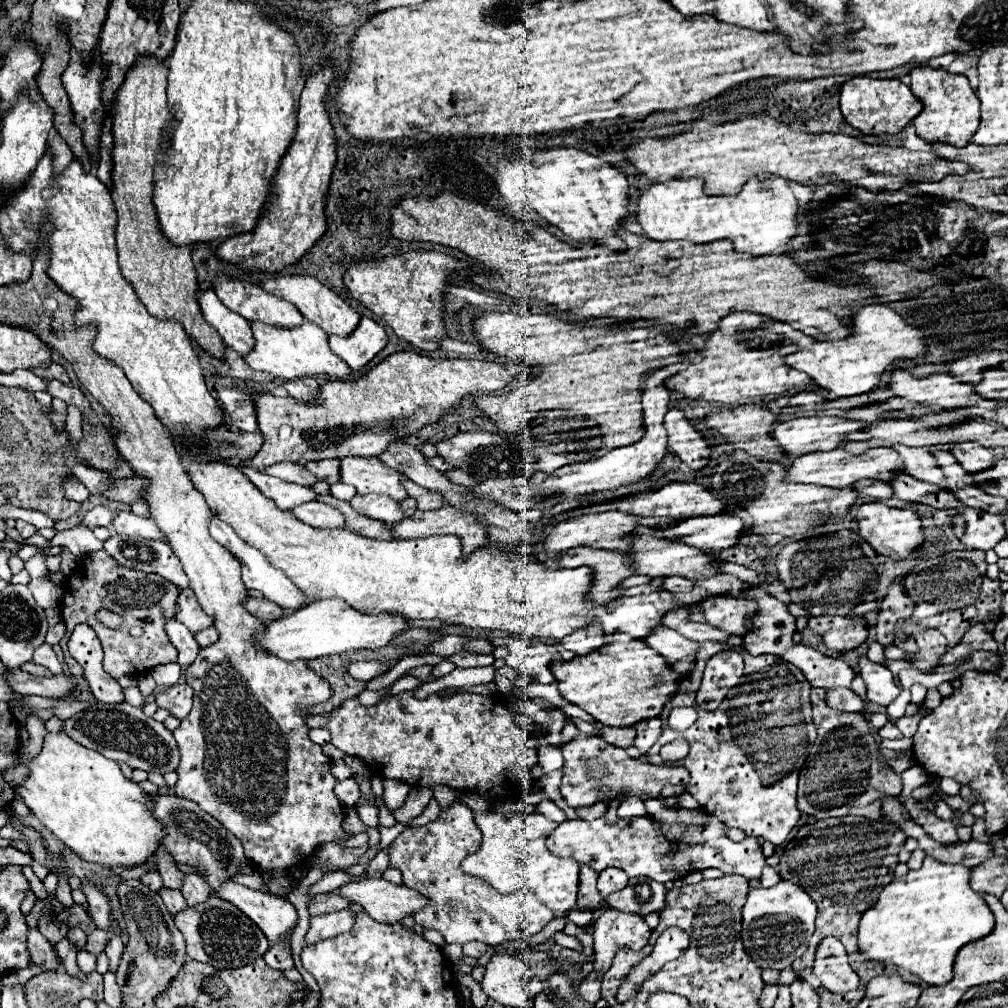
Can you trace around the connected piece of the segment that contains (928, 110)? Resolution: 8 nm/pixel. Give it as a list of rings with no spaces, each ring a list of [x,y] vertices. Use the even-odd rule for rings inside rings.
[[[917,66],[911,70],[911,92],[921,100],[923,112],[913,120],[917,136],[929,144],[943,142],[963,148],[971,142],[979,124],[979,98],[971,90],[969,80],[947,70],[935,70],[931,66]]]

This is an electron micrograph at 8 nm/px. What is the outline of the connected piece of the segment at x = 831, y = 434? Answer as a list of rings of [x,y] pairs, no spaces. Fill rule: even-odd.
[[[839,416],[795,418],[789,422],[779,422],[771,436],[779,442],[779,446],[787,452],[789,458],[797,458],[797,456],[817,452],[817,450],[833,450],[833,448],[841,446],[843,442],[867,440],[867,436],[861,436],[867,426],[869,426],[867,422],[859,422],[859,420],[851,420],[851,418],[839,418]]]

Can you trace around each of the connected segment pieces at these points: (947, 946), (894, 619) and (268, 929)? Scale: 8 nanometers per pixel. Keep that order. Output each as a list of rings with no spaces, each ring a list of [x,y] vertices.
[[[925,858],[923,866],[919,870],[911,870],[907,874],[907,880],[895,880],[887,884],[881,890],[879,902],[869,908],[859,924],[859,948],[865,956],[871,960],[893,964],[897,968],[909,970],[911,974],[919,976],[929,986],[943,986],[951,980],[951,968],[957,952],[979,938],[985,938],[989,932],[993,932],[995,916],[985,904],[985,900],[971,890],[969,886],[971,870],[965,866],[953,866],[937,862],[935,858]]]
[[[895,580],[889,586],[889,592],[885,596],[885,600],[881,602],[879,608],[879,618],[877,618],[877,642],[879,644],[891,644],[893,642],[893,632],[895,632],[895,624],[909,618],[913,614],[913,600],[907,596],[907,592],[903,590],[903,582]]]
[[[225,882],[215,894],[245,912],[261,928],[271,944],[297,926],[299,918],[295,906],[285,898],[273,896],[269,892],[255,892],[237,882]]]

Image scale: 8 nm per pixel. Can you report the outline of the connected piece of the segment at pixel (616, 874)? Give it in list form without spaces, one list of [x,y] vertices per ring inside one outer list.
[[[607,868],[599,872],[599,892],[603,898],[607,898],[613,892],[619,892],[621,888],[627,886],[627,874],[617,870],[617,868]]]

